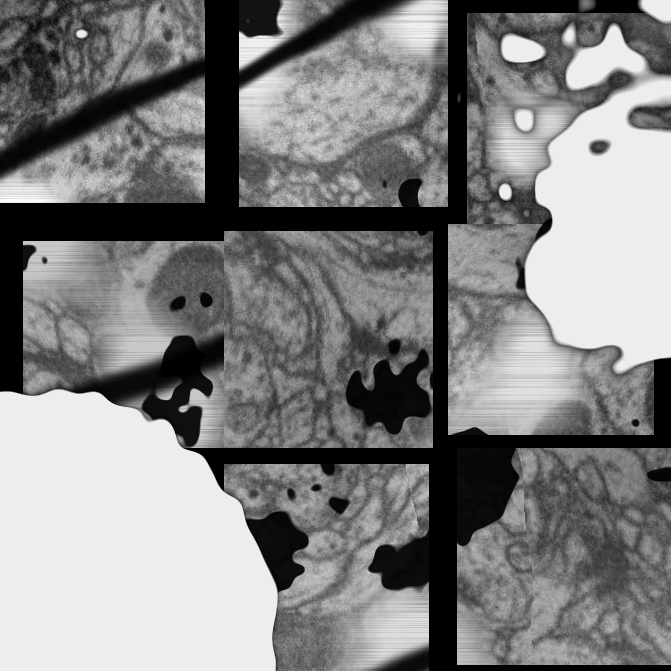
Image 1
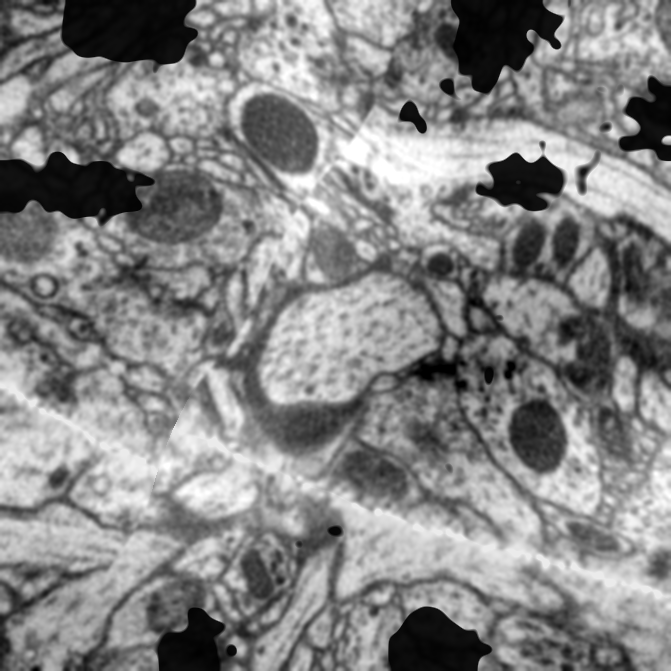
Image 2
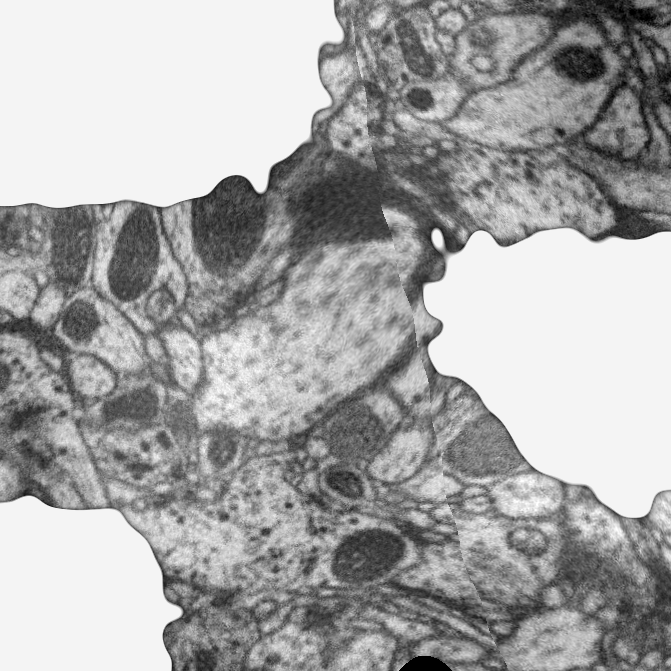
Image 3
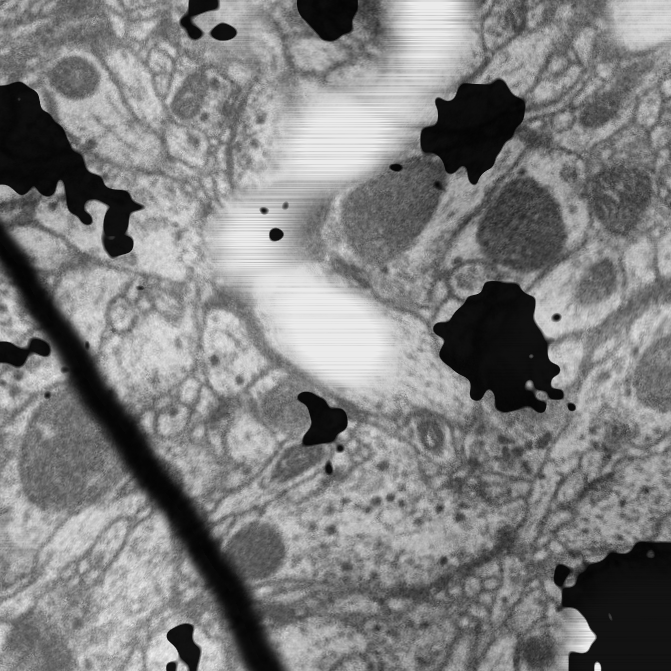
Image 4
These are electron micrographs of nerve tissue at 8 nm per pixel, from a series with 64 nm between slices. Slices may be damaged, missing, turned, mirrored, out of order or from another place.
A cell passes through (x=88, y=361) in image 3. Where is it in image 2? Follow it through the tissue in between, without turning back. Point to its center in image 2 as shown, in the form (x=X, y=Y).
(x=592, y=279)

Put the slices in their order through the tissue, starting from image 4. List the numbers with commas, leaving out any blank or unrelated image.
4, 3, 1, 2

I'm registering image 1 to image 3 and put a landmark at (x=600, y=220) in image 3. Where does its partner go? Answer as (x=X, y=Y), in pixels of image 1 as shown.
(x=139, y=155)

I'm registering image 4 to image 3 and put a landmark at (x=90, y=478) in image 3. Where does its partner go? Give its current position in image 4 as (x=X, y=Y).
(x=548, y=476)

